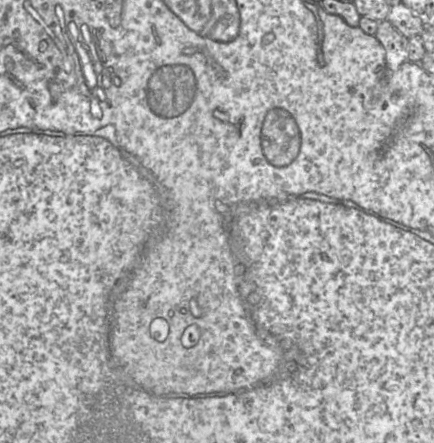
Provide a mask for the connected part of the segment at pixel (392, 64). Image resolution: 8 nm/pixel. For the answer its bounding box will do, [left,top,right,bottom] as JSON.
[375,20,408,70]

